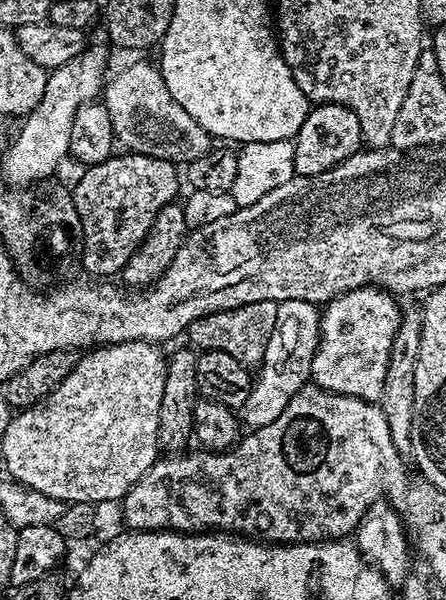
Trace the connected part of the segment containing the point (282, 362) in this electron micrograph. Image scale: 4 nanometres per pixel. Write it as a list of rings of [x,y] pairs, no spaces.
[[[287,299],[279,304],[279,321],[262,352],[263,368],[257,371],[257,386],[241,408],[241,419],[248,428],[254,429],[277,421],[277,417],[289,405],[289,401],[309,381],[313,357],[319,352],[321,342],[321,311],[309,301]]]

